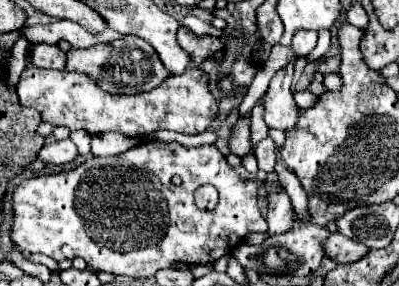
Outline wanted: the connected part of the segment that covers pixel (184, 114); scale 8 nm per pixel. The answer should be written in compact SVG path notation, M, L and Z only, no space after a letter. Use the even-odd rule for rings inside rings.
M27 65L17 85L17 95L23 107L35 107L41 119L53 127L63 125L71 131L85 129L91 135L117 131L127 137L147 137L159 129L193 135L209 129L217 117L217 101L207 87L207 75L199 69L187 69L183 75L169 75L159 87L141 95L111 95L101 91L95 81L83 73Z

